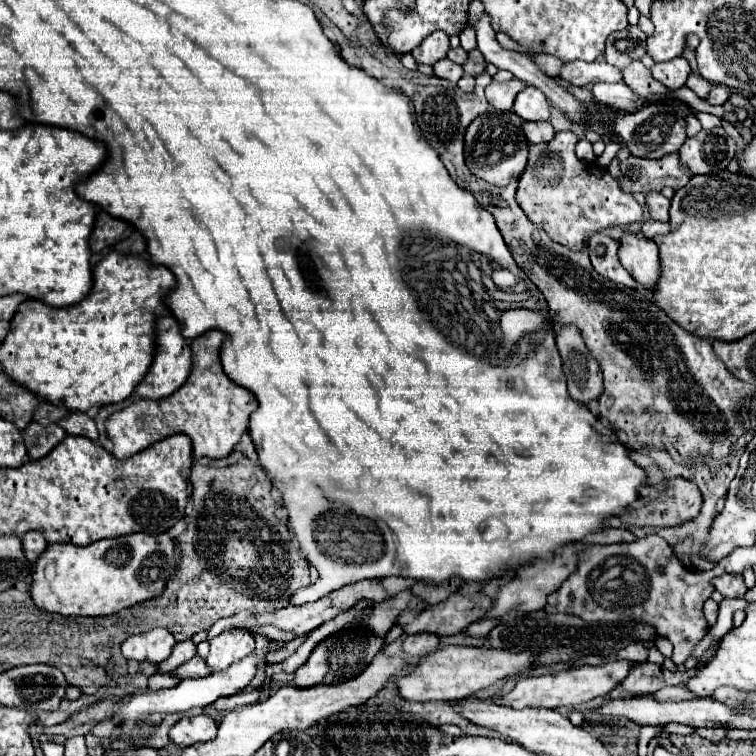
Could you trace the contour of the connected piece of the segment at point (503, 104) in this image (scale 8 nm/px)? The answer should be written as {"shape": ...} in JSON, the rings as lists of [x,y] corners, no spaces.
{"shape":[[[512,79],[512,81],[508,81],[508,83],[492,81],[492,83],[486,87],[486,101],[488,101],[494,109],[498,109],[498,111],[510,111],[516,95],[518,95],[524,87],[526,87],[526,83],[522,83],[520,79]]]}

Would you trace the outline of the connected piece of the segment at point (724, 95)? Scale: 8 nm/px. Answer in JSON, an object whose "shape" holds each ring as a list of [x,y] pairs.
{"shape":[[[723,86],[721,88],[715,87],[713,89],[714,89],[714,93],[711,92],[708,96],[708,99],[706,99],[706,101],[709,102],[710,104],[714,104],[714,105],[724,104],[731,95],[739,95],[744,98],[748,98],[751,95],[753,95],[753,93],[751,91],[739,90],[736,88],[729,89],[727,86]]]}

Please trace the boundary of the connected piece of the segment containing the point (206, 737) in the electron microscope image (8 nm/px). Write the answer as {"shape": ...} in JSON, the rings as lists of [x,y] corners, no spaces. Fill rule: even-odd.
{"shape":[[[198,715],[192,719],[182,719],[170,729],[170,741],[180,747],[188,747],[194,743],[206,743],[216,737],[218,723],[210,715]]]}

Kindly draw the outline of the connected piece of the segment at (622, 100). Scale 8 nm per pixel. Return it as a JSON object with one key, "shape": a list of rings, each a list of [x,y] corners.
{"shape":[[[596,83],[592,87],[592,93],[600,103],[610,105],[618,111],[626,111],[626,113],[638,111],[636,105],[638,97],[632,93],[632,89],[626,83]]]}

